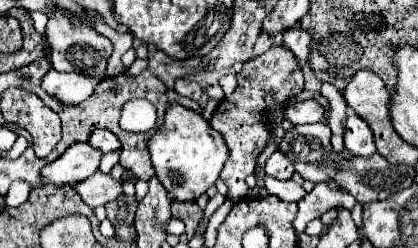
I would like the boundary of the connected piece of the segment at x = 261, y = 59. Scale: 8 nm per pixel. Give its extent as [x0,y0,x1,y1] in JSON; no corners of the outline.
[211,45,303,201]

